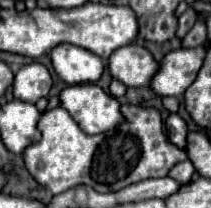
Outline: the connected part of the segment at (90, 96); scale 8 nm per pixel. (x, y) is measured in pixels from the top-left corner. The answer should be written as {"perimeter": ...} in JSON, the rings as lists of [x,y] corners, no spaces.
{"perimeter":[[[97,84],[67,86],[61,90],[59,100],[87,134],[101,134],[115,128],[123,120],[119,100],[103,92]]]}

